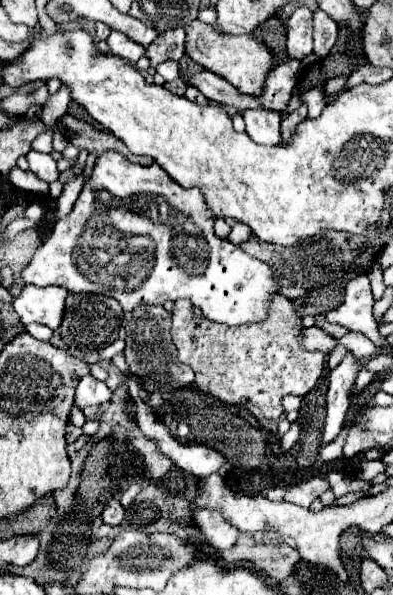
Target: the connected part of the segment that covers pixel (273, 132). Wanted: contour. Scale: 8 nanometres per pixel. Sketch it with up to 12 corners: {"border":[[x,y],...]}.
{"border":[[243,110],[247,134],[257,144],[279,144],[281,114]]}

